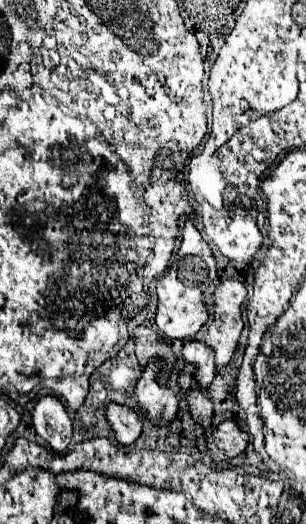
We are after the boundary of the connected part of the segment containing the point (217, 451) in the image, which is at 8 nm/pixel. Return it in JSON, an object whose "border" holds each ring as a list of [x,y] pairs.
{"border":[[[236,419],[222,421],[214,431],[210,431],[208,439],[208,453],[216,463],[224,459],[232,459],[236,455],[242,455],[248,445],[248,433],[244,433]]]}

